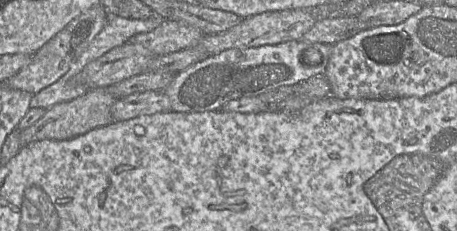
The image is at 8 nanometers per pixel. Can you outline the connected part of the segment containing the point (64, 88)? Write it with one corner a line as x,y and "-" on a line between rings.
59,79
32,96
30,106
48,109
55,104
71,101
88,89
73,79

